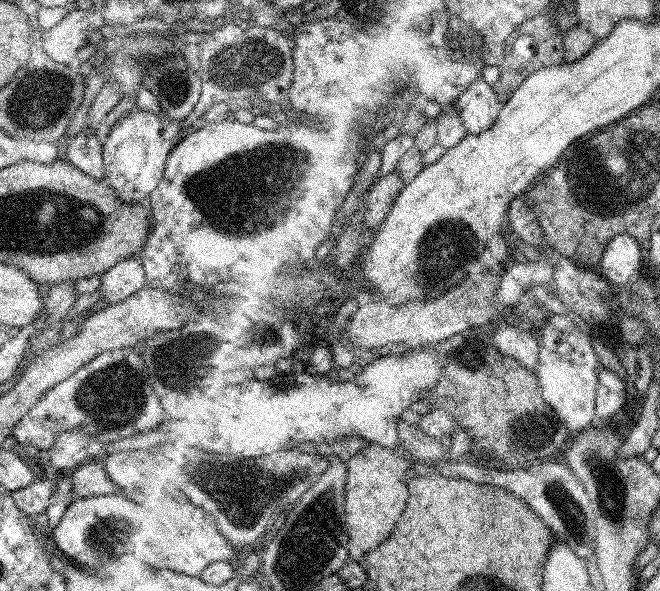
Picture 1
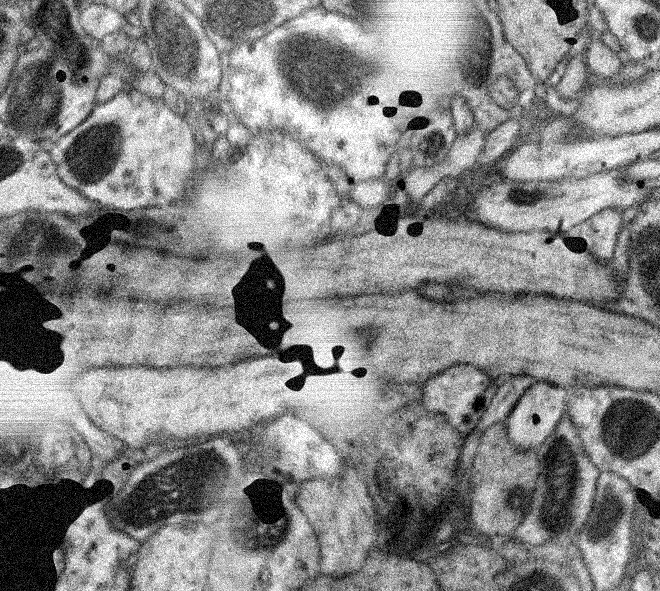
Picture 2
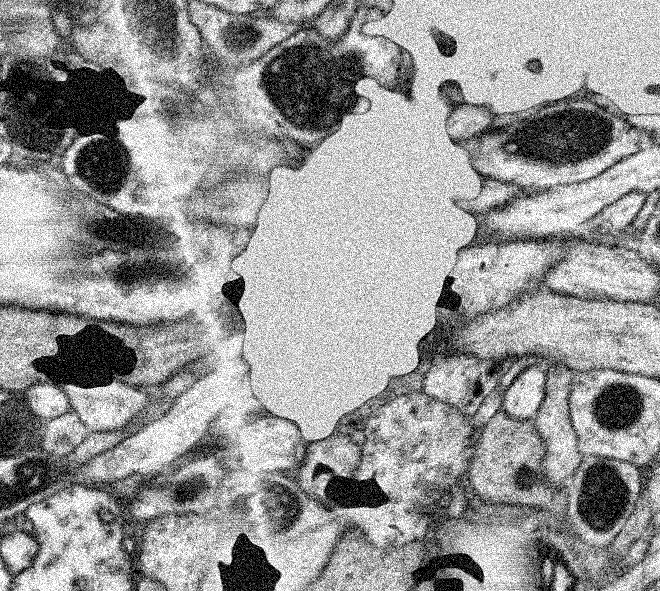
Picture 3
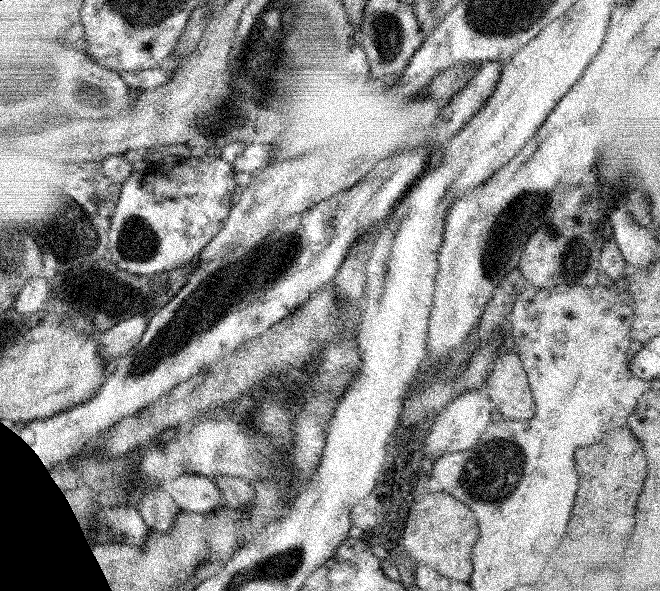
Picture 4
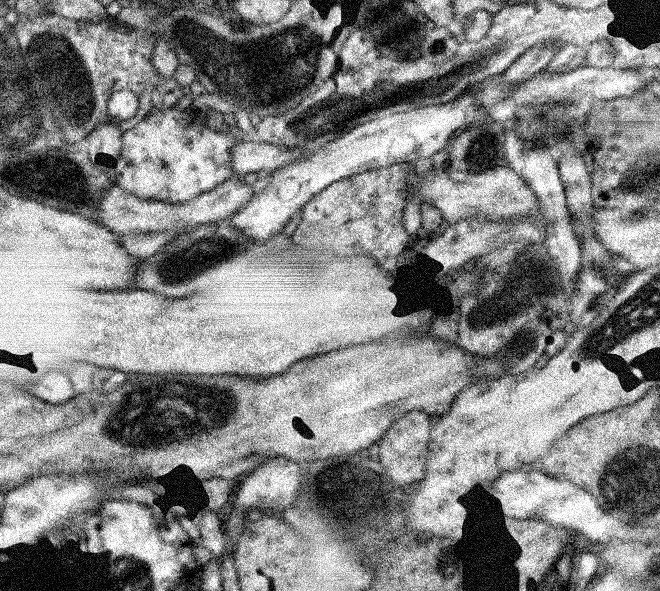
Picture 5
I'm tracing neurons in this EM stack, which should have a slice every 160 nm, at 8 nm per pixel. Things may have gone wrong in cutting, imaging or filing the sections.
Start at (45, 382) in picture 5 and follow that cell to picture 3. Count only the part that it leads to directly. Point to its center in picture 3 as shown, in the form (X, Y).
(46, 400)

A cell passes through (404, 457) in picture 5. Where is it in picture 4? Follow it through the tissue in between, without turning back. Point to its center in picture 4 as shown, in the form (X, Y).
(510, 392)

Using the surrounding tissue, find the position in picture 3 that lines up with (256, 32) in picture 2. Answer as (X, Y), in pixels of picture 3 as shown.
(253, 59)

